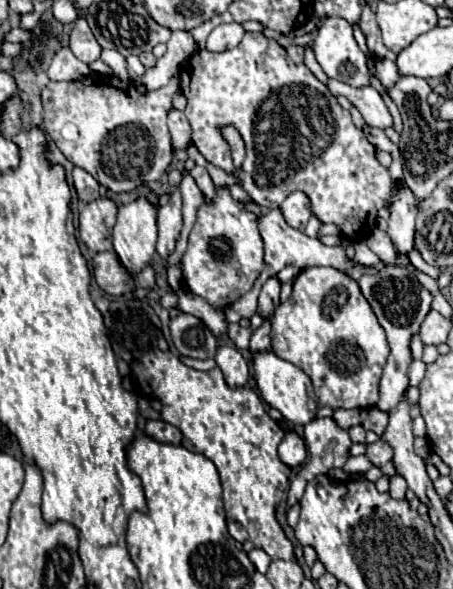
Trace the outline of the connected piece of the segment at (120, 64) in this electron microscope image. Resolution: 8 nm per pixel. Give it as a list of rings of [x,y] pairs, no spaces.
[[[102,50],[100,60],[112,68],[114,76],[118,76],[118,78],[124,80],[124,82],[130,80],[130,76],[128,76],[128,68],[126,68],[126,58],[124,58],[118,50]]]

